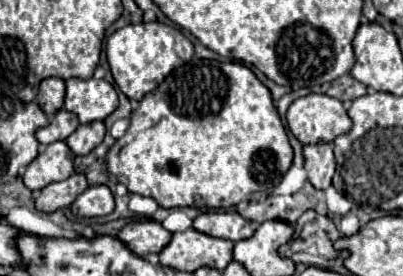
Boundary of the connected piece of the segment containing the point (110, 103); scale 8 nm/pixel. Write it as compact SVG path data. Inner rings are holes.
M67 79L65 109L77 113L81 123L103 121L117 109L117 91L105 79Z

